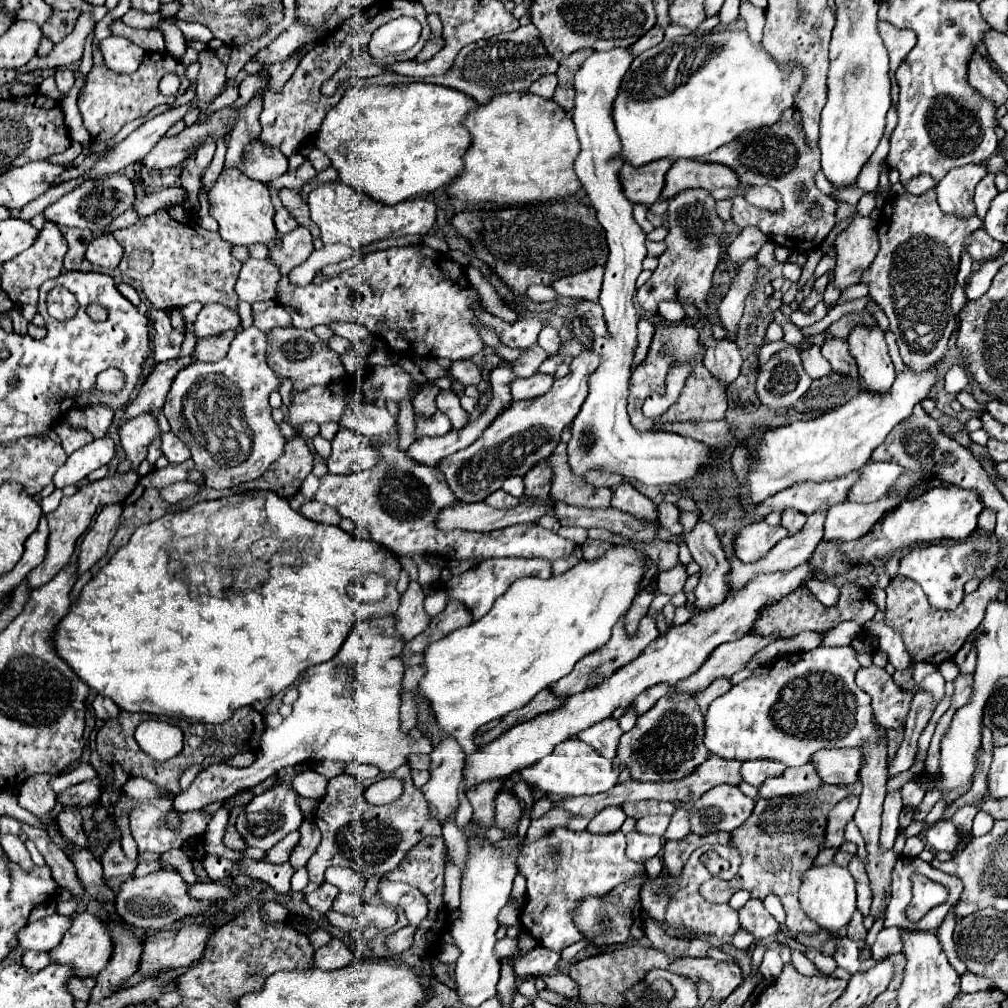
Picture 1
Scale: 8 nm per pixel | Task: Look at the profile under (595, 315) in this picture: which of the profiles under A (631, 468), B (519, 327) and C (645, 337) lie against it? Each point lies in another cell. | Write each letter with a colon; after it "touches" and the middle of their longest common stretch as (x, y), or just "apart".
A: touches (604, 322)
B: apart
C: apart

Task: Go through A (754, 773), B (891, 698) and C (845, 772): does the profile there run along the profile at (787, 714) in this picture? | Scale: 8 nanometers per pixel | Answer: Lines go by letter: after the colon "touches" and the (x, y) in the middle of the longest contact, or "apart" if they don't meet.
A: touches (766, 759)
B: touches (870, 699)
C: touches (834, 748)

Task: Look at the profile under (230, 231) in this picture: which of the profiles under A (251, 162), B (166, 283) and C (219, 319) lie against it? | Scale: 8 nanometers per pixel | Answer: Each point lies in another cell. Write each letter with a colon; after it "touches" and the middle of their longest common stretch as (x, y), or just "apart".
A: touches (253, 178)
B: touches (224, 239)
C: apart

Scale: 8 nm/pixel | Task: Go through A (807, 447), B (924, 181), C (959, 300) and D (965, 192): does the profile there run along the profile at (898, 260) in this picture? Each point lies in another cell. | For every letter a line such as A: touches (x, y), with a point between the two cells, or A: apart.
A: touches (922, 369)
B: touches (920, 193)
C: touches (950, 299)
D: touches (947, 212)

